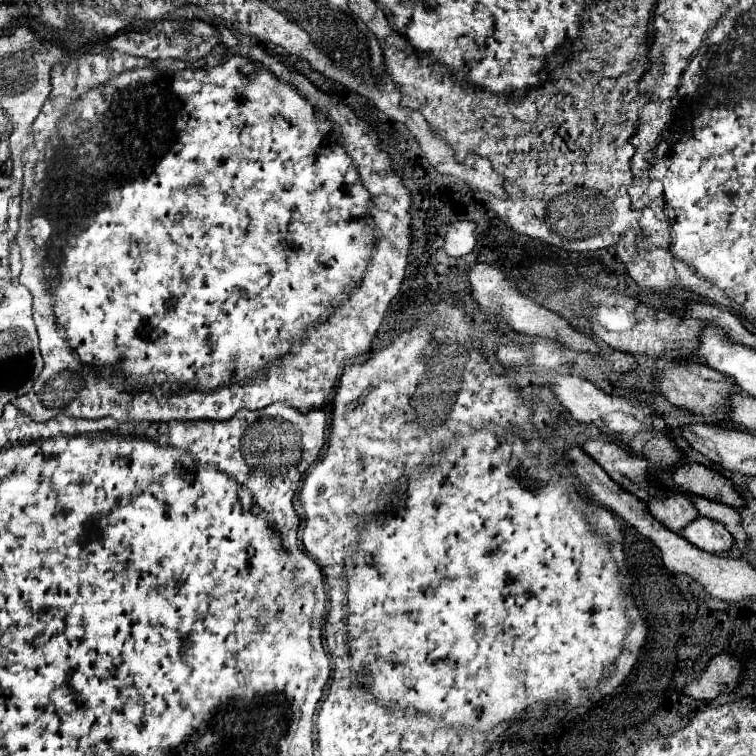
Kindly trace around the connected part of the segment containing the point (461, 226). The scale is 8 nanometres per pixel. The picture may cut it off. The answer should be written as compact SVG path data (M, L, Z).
M455 222L445 236L445 252L449 256L469 254L475 248L475 224Z

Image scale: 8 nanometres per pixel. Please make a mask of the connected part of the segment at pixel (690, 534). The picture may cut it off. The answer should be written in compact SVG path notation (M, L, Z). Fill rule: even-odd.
M697 516L689 522L689 526L679 530L679 534L705 552L727 552L733 546L733 536L729 530L721 522L705 516Z

